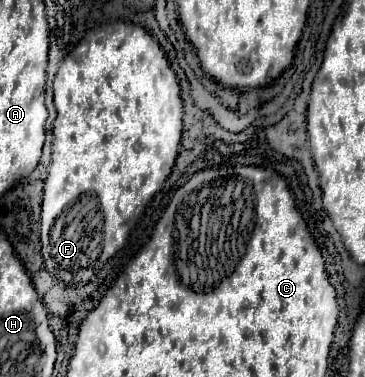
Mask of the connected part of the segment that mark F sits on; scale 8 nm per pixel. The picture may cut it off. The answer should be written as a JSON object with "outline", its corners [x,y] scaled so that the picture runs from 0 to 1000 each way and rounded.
{"outline":[[[340,58],[312,64],[274,64],[268,74],[252,74],[230,106],[164,164],[164,180],[148,207],[148,281],[159,292],[159,308],[148,318],[148,387],[142,387],[142,435],[132,451],[126,493],[121,493],[121,531],[115,531],[115,589],[110,589],[110,642],[115,642],[115,684],[121,711],[148,727],[159,743],[170,743],[186,759],[214,759],[247,748],[279,706],[345,647],[362,605],[395,568],[405,536],[422,525],[427,509],[444,504],[444,488],[466,467],[477,446],[477,424],[488,414],[488,387],[501,347],[501,273],[493,265],[493,233],[482,218],[482,202],[455,159],[449,133],[433,122],[433,111],[384,69],[345,69]]]}

